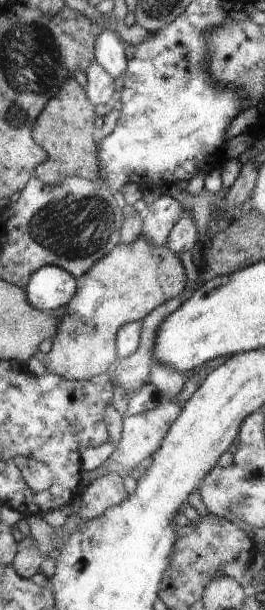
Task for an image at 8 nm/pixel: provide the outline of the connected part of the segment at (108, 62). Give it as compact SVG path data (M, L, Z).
M110 29L103 30L97 45L97 61L113 79L127 69L124 40Z

